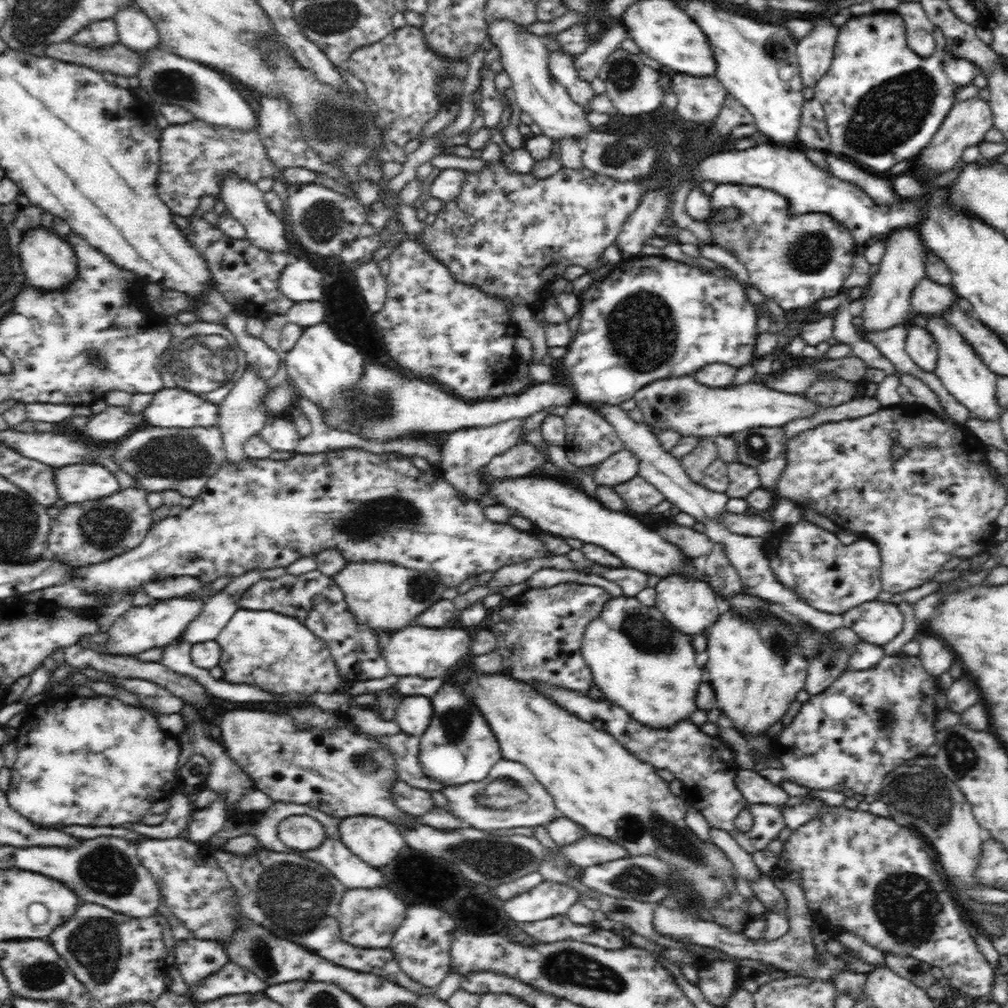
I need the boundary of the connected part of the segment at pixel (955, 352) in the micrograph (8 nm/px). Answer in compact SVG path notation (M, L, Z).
M930 316L927 331L932 334L938 347L933 373L942 381L946 390L968 409L970 417L998 421L1003 410L996 402L997 374L984 364L978 353L974 351L974 347L966 341L961 331L949 322L949 319Z

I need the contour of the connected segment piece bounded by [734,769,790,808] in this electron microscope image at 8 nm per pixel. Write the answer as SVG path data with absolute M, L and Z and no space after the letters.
M740 769L736 771L734 782L739 793L752 805L774 804L782 808L790 797L782 787L774 786L757 771Z

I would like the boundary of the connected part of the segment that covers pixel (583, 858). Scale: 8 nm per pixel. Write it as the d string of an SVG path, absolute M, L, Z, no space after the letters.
M589 834L572 844L565 845L565 854L570 863L584 870L589 866L626 858L629 850L613 839Z

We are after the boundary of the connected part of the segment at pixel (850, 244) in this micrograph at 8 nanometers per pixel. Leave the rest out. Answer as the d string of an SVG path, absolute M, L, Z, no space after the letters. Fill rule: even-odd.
M738 183L717 184L710 197L712 209L716 211L726 207L736 207L740 211L740 216L732 223L708 225L714 240L712 244L727 250L744 264L751 285L765 298L774 300L784 310L790 310L809 306L820 299L840 293L844 279L852 270L852 258L857 245L845 223L826 213L811 212L796 216L789 211L789 204L784 196L759 186Z

